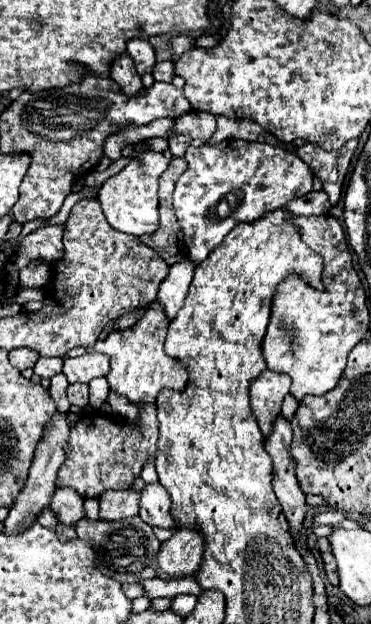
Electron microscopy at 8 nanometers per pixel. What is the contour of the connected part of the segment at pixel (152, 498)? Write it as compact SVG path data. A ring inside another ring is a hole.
M147 484L147 488L141 492L139 516L155 528L175 530L175 520L171 516L171 498L161 484Z

